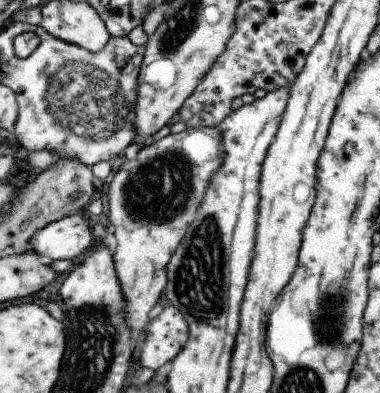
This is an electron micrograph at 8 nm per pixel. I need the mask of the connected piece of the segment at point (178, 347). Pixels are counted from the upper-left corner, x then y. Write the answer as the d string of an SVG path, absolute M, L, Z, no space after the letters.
M176 306L163 308L148 325L146 341L140 354L140 364L159 370L186 347L190 339L190 324Z

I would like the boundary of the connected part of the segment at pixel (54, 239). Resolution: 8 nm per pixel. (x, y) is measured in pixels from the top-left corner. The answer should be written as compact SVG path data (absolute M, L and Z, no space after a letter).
M81 213L62 218L57 222L49 224L47 228L39 230L30 242L31 249L39 252L41 257L47 261L59 259L73 260L73 258L77 258L77 256L81 256L85 252L88 254L95 247L93 245L93 236L91 236L92 225L93 222L86 220Z

